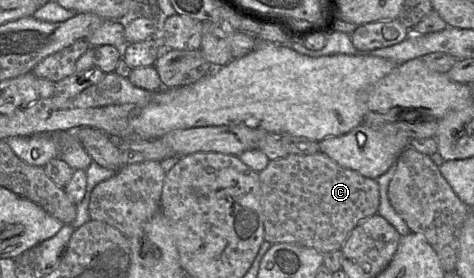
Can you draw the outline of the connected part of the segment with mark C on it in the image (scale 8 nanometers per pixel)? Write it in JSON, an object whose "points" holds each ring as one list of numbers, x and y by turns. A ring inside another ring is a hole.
{"points":[[322,152,312,155,289,154,284,158,270,160,267,167,258,174,264,218,264,240,271,244,291,243,312,247,322,253,339,250,358,223,377,214,379,208,380,192,376,179,344,168]]}

